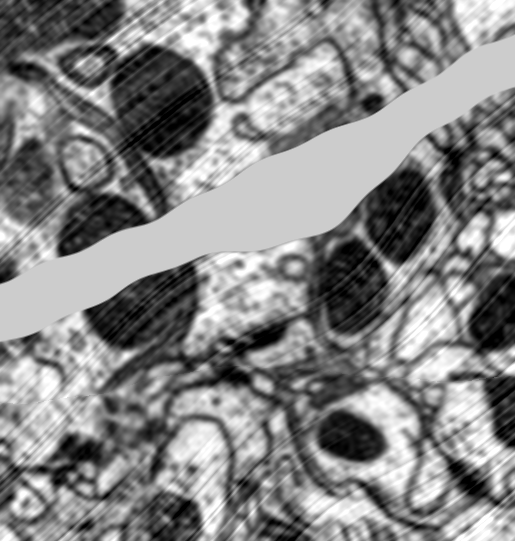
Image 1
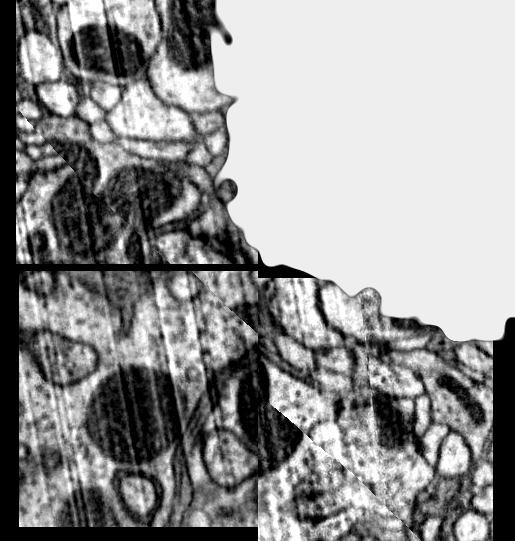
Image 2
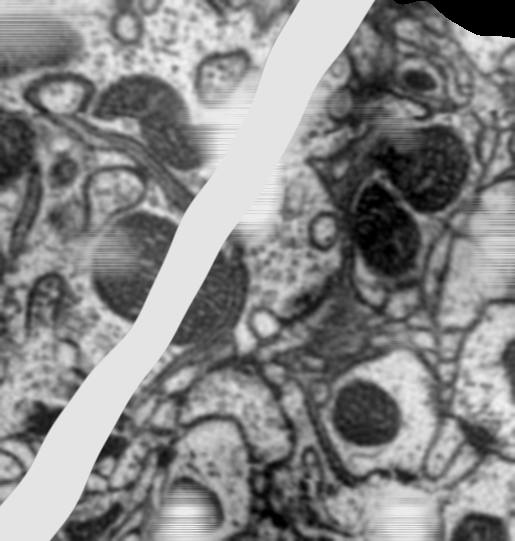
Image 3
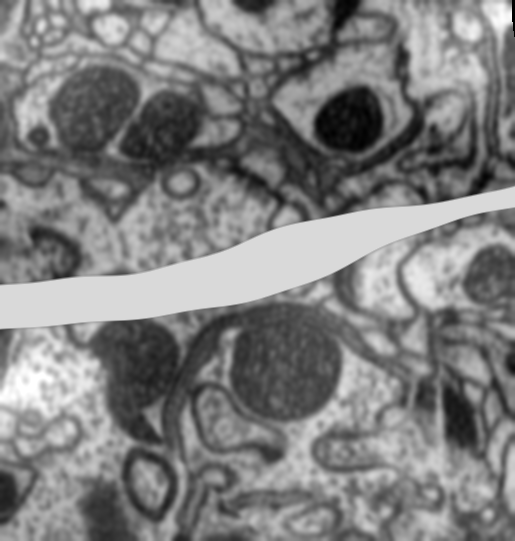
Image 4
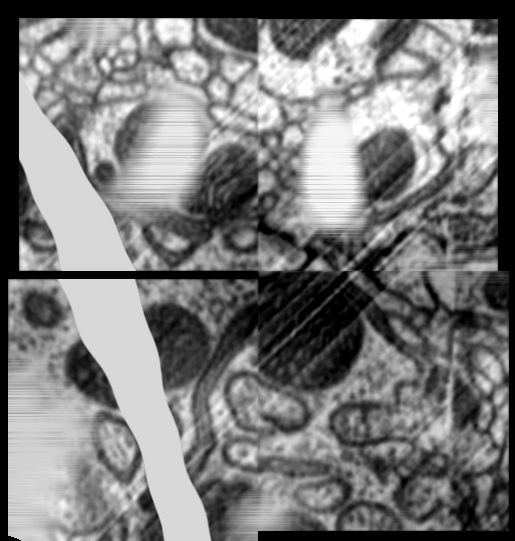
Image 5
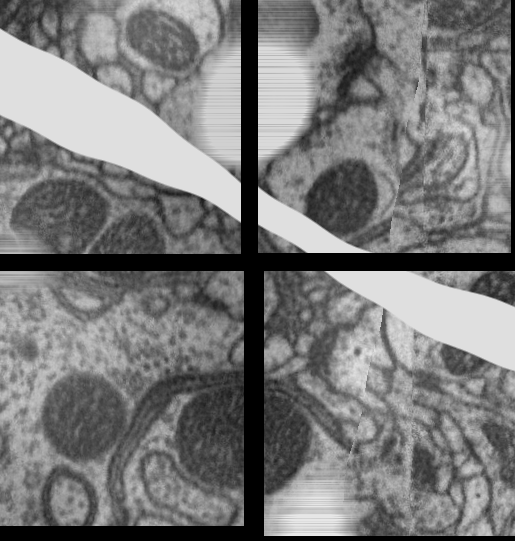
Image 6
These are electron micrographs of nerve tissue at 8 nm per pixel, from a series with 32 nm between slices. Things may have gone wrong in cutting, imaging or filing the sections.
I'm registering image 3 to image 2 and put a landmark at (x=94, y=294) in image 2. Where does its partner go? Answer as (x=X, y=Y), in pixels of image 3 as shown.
(x=351, y=143)

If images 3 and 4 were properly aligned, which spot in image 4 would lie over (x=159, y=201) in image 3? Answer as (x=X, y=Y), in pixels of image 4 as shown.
(x=217, y=366)

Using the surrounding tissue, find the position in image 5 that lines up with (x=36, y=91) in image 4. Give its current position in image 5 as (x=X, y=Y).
(x=104, y=119)

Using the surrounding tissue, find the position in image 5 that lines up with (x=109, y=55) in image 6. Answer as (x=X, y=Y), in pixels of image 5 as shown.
(x=188, y=41)

